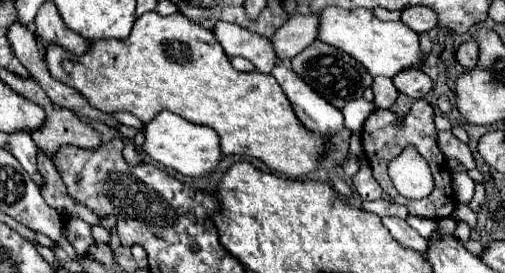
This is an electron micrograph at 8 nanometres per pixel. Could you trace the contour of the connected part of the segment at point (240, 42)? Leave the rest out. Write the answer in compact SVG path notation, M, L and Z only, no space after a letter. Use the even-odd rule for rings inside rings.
M218 23L214 29L216 39L224 47L228 57L244 57L262 73L270 73L272 67L278 63L274 53L274 45L268 37L260 37L248 29L242 29L232 23Z

